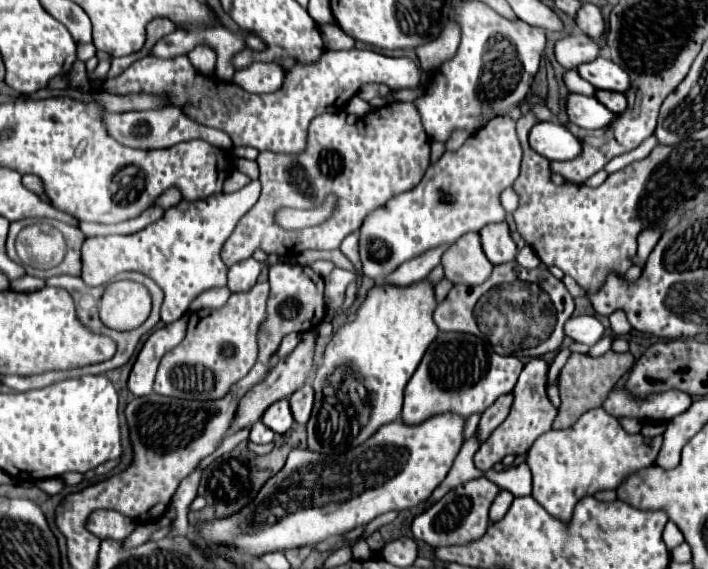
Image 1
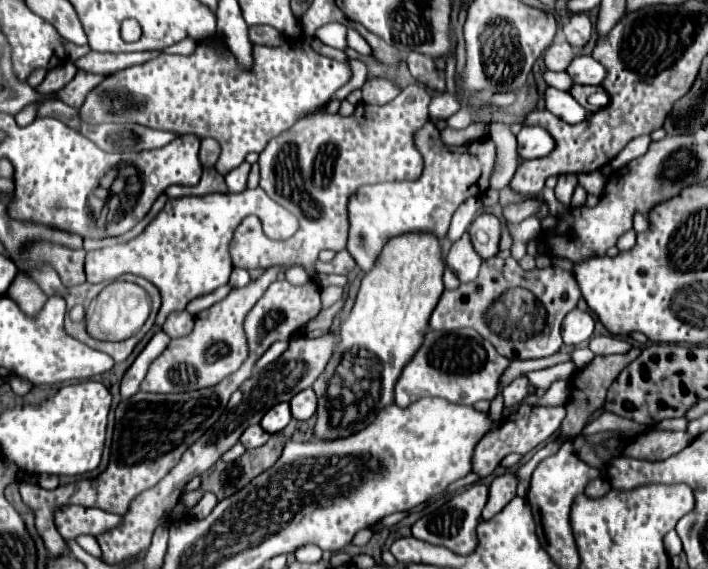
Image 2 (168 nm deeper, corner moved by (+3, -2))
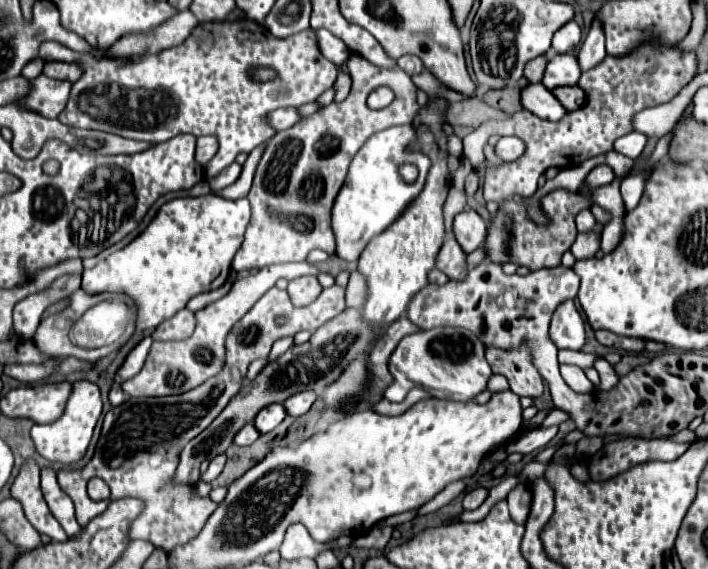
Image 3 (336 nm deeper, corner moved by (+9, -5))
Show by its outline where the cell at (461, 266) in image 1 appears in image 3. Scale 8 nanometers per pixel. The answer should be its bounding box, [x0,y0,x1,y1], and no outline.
[437,238,467,280]

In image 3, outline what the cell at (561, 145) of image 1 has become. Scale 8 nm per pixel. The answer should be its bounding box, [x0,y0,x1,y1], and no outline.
[495,138,525,162]

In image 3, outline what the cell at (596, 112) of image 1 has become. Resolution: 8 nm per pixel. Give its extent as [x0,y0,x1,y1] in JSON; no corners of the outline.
[521,84,567,122]

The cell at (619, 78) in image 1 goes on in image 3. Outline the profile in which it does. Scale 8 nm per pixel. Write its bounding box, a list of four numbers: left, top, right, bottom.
[543,54,581,90]

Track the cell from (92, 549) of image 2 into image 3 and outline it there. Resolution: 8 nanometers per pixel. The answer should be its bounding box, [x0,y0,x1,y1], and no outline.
[41,468,83,538]

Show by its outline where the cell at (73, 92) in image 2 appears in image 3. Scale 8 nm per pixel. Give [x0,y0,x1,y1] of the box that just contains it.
[21,74,71,118]

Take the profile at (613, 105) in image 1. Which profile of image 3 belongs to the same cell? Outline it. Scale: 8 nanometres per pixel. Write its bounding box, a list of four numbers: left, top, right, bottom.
[553,86,585,110]

